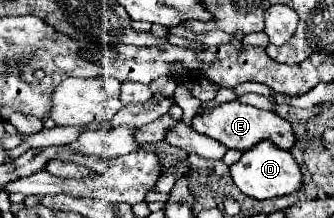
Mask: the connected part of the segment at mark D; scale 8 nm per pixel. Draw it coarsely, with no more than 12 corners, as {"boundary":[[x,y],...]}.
{"boundary":[[254,145],[230,167],[234,185],[252,199],[302,189],[290,151]]}

